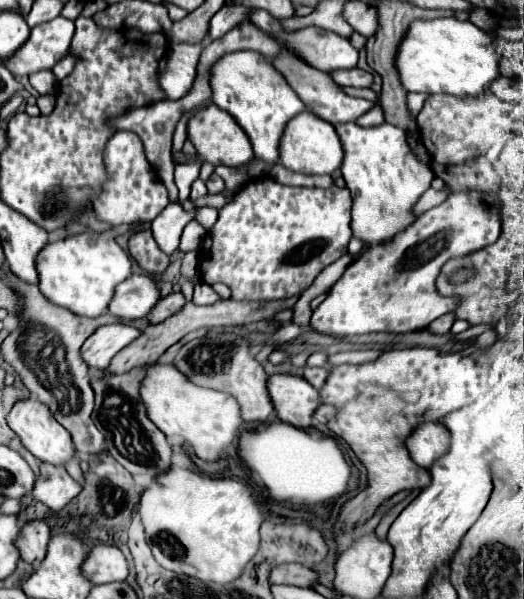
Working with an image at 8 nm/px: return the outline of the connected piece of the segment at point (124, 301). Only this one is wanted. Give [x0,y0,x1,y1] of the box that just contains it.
[109,274,161,320]

